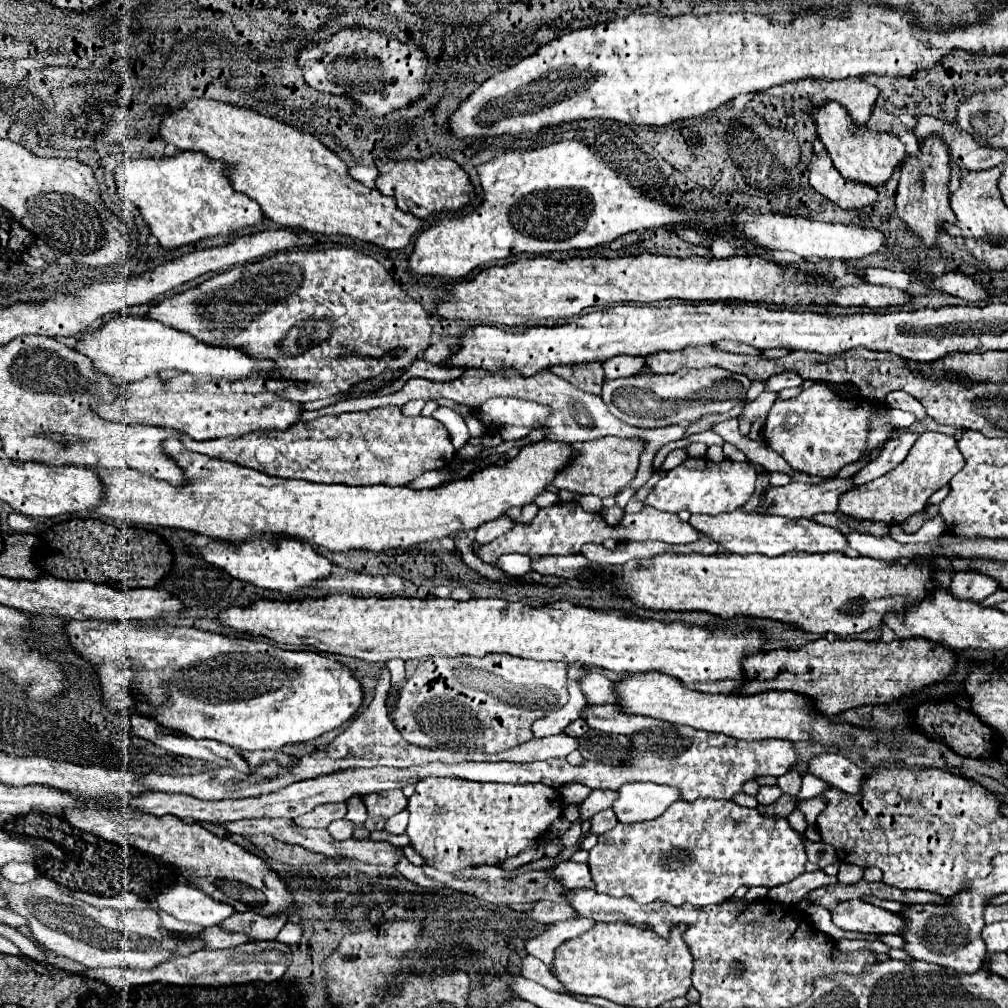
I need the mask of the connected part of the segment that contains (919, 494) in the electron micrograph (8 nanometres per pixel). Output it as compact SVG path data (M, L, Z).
M922 433L908 453L904 463L896 469L888 471L884 477L864 483L852 493L846 493L840 511L854 519L870 519L882 521L886 525L896 525L896 517L910 517L912 513L924 510L924 501L938 491L940 487L948 485L948 481L964 467L964 457L956 445L952 435L942 433Z

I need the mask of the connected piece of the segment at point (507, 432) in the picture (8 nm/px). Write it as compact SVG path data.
M503 426L499 429L499 434L504 441L515 441L526 437L531 429L517 426Z

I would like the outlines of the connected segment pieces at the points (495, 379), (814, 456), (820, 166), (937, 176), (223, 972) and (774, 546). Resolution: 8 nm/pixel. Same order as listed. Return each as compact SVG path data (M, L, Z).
M464 371L462 377L454 379L454 381L446 381L446 383L436 383L436 381L428 381L428 379L408 379L404 383L404 387L396 393L390 393L390 395L370 395L354 399L346 399L336 403L336 405L330 405L330 407L324 407L322 409L322 415L340 415L344 411L366 411L366 409L372 409L372 407L382 407L382 405L404 405L412 399L452 399L456 403L464 403L472 409L478 409L488 397L520 397L520 399L528 399L528 401L536 401L536 403L542 403L542 405L548 405L552 407L552 417L544 423L544 427L548 429L546 437L550 439L556 439L556 441L588 441L588 439L598 439L598 437L606 437L606 435L616 435L616 437L640 437L646 441L646 449L642 453L642 459L640 459L640 469L638 469L638 475L636 475L636 481L630 483L628 489L622 491L620 497L616 497L616 505L618 507L626 507L626 503L630 501L630 497L636 493L636 489L640 489L652 475L652 459L656 455L656 451L668 443L668 441L676 441L680 437L684 437L686 429L680 427L680 425L670 425L670 427L662 427L662 429L638 429L638 427L630 427L626 425L624 421L616 419L612 413L608 413L608 407L604 405L604 401L600 401L598 395L592 395L592 393L584 393L580 389L576 389L574 385L570 385L566 379L554 375L552 371L542 371L542 373L536 373L532 377L522 377L518 375L516 371L504 371L504 373L484 373L484 371Z
M814 383L812 387L804 389L800 395L776 401L768 413L766 421L766 435L764 441L768 447L772 447L778 455L786 459L786 463L794 471L808 473L810 477L834 477L844 465L858 461L868 445L868 418L872 413L888 413L890 421L897 427L910 427L916 421L914 413L890 409L884 403L872 403L866 399L860 399L861 407L855 407L846 411L846 399L836 395L826 385Z
M828 155L814 157L810 167L810 183L820 195L848 211L864 209L866 205L872 205L878 197L876 189L872 189L870 185L846 181L840 171L832 165L832 159Z
M934 135L920 143L920 153L912 155L900 173L896 191L896 213L904 221L906 229L920 237L926 247L934 247L944 223L956 223L956 217L948 201L948 179L950 179L950 157L946 145Z
M248 941L238 945L236 949L226 951L196 951L188 957L172 957L150 971L134 971L134 969L86 969L82 971L86 977L100 979L112 987L128 989L136 985L148 983L170 983L170 985L240 985L250 981L278 981L286 973L288 965L292 963L292 947L280 941Z
M740 509L732 513L720 515L692 515L688 521L694 529L706 533L712 541L720 543L730 553L764 553L770 557L790 553L790 551L808 551L808 553L828 553L828 551L844 551L848 547L848 539L838 529L828 529L824 525L816 525L812 519L786 519L774 515L758 515L758 513L742 513Z

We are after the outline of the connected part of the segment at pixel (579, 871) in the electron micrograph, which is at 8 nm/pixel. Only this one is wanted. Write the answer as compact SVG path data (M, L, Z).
M564 861L552 867L552 875L560 877L560 881L570 889L582 889L582 887L594 887L592 873L586 863L574 863Z

